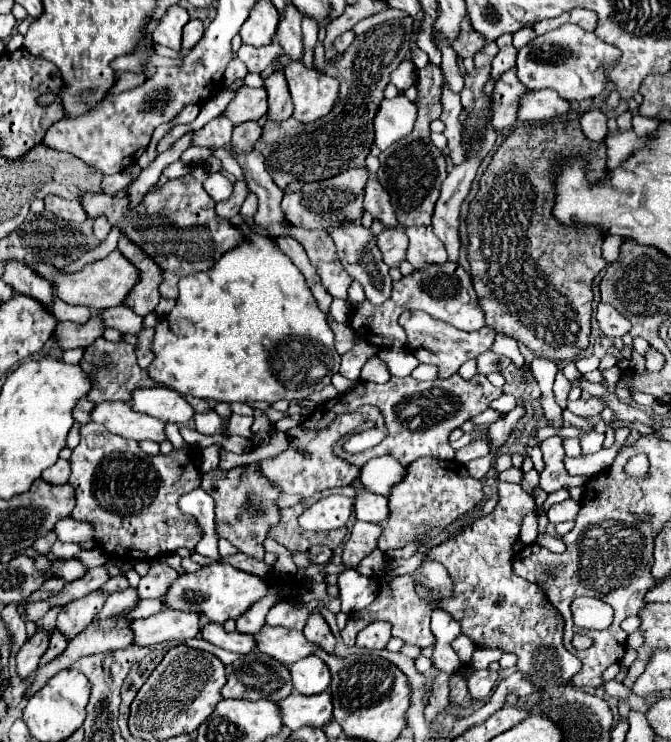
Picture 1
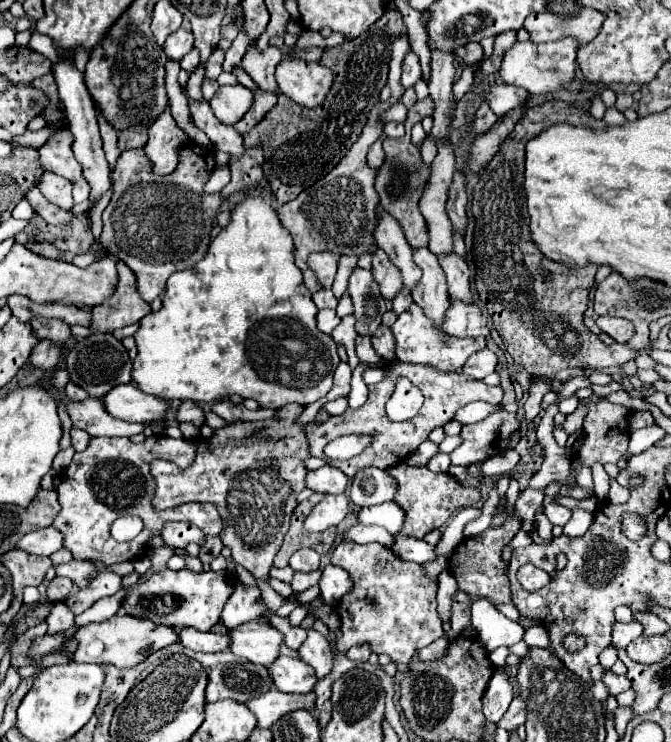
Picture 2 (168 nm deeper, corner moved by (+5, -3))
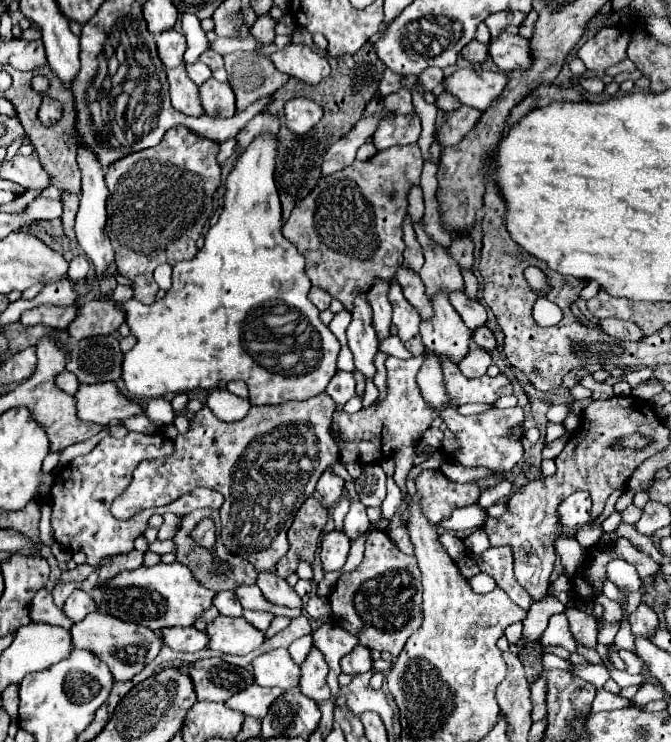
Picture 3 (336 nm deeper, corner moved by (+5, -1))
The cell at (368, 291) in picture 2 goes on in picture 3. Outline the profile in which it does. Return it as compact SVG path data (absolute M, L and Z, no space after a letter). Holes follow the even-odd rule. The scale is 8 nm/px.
M360 295L354 303L352 323L348 325L348 347L354 353L356 369L364 379L374 379L374 357L378 353L378 337L372 327L372 311L366 303L366 295Z

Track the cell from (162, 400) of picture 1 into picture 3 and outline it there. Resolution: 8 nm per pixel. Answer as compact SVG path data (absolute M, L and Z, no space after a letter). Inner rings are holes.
M116 383L80 385L74 399L78 419L98 425L108 425L112 419L124 419L142 413L142 407L126 399Z

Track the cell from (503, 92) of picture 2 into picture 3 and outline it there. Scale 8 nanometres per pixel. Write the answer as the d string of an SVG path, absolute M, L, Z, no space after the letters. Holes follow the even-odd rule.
M460 67L452 75L442 79L444 91L456 97L462 105L474 107L478 111L484 111L490 107L490 103L502 93L506 87L508 77L500 71L484 71L484 69L468 69Z

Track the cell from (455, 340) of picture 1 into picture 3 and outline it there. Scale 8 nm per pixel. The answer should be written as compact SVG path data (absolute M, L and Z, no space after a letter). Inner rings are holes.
M392 281L390 283L390 291L388 291L388 301L392 303L392 323L398 329L398 337L402 341L412 339L414 335L418 335L418 325L420 325L420 315L416 309L412 309L412 305L404 299L402 295L402 287Z

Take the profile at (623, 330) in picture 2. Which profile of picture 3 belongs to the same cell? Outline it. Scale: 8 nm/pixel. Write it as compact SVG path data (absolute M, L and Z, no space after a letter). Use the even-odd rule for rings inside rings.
M602 319L600 327L616 339L622 341L640 341L642 339L642 331L638 331L638 325L630 323L630 321L622 321L622 319Z

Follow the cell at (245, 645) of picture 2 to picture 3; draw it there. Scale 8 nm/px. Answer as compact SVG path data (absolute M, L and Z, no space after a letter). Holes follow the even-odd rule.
M218 615L206 623L208 649L232 655L246 655L262 645L264 633L252 627L244 617Z

